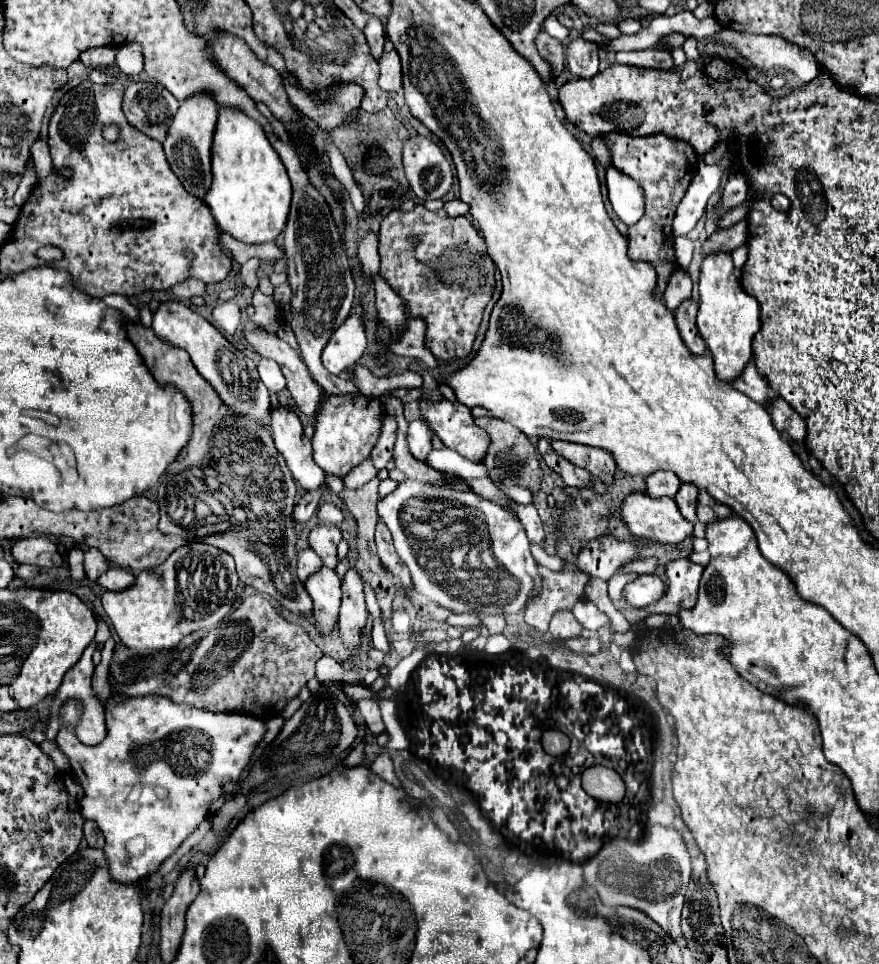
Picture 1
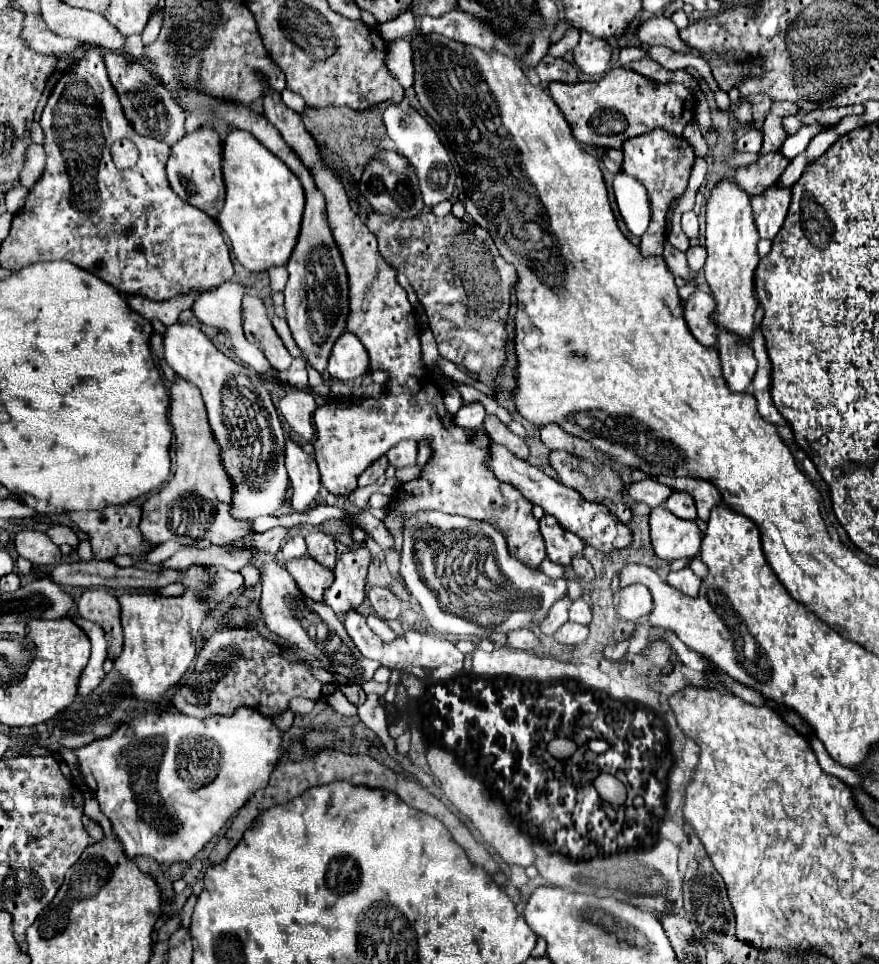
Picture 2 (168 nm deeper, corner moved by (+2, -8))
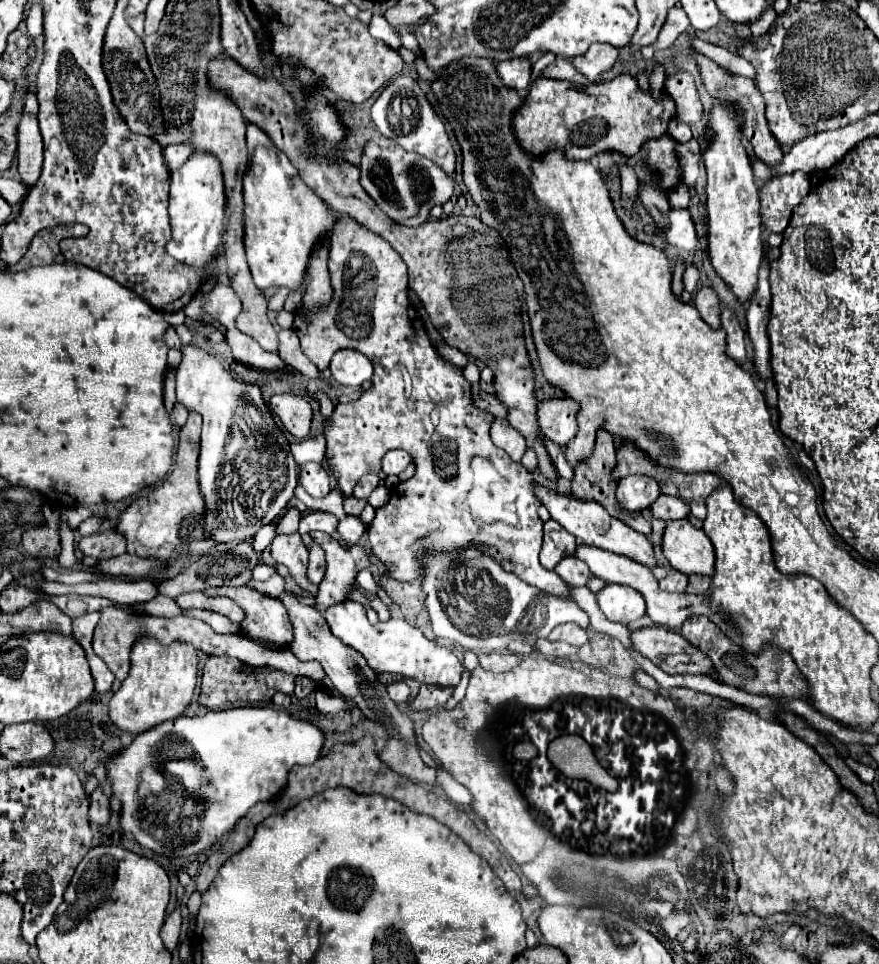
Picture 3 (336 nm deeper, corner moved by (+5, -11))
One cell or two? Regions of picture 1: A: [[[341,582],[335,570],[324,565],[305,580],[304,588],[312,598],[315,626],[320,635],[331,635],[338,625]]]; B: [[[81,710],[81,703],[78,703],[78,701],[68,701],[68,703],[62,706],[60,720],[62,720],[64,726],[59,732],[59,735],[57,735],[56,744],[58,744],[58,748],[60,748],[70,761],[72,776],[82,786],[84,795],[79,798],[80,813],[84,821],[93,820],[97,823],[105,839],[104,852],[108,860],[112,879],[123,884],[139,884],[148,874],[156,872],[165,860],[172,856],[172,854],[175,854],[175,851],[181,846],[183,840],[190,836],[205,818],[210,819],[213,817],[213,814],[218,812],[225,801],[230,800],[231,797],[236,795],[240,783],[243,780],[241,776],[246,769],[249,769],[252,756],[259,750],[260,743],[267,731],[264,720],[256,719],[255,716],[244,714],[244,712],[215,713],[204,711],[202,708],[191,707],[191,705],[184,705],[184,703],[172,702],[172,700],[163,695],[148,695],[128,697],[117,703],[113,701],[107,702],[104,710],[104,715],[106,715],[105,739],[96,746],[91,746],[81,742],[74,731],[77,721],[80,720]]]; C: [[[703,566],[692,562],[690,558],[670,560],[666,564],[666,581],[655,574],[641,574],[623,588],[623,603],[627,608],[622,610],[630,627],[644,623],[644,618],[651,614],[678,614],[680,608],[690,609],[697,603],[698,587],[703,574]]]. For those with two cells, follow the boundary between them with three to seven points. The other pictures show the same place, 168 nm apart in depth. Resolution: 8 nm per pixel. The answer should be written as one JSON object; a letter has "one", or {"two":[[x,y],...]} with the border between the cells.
{"A":"one","B":"one","C":{"two":[[666,581],[665,593],[659,599],[643,608],[627,608]]}}

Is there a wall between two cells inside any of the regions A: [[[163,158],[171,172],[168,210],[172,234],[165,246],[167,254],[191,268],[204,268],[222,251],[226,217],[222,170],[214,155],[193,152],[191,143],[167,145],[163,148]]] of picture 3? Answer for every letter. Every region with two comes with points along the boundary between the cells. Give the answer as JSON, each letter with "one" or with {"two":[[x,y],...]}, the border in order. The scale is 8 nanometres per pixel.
{"A":{"two":[[193,153],[177,168],[170,171]]}}

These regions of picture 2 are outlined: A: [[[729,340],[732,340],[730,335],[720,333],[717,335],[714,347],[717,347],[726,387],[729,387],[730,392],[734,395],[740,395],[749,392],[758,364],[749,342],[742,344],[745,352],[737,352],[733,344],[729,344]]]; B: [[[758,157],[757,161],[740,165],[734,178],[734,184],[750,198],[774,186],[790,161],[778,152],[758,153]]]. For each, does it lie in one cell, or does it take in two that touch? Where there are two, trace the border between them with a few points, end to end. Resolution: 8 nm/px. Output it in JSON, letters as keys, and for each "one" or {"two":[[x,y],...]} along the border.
{"A":"one","B":"one"}

